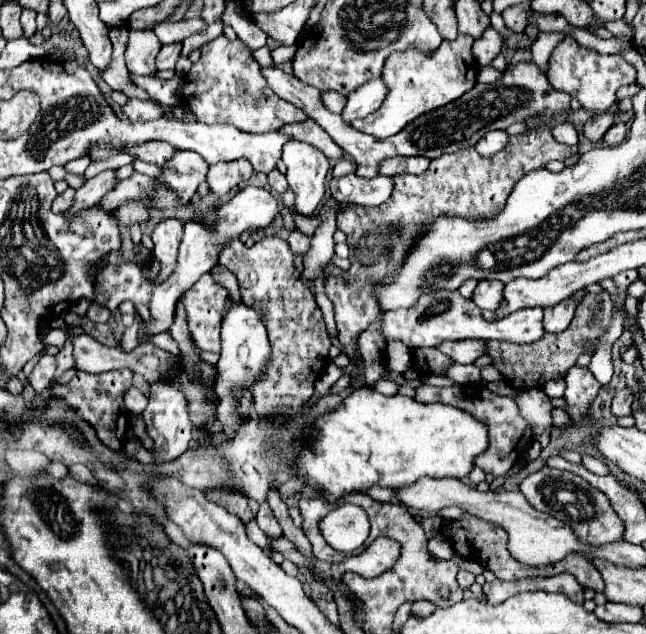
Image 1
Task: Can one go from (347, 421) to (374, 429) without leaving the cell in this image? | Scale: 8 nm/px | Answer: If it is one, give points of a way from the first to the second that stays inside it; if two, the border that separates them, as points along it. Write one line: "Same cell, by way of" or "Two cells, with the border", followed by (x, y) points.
Same cell, by way of (365, 417)

